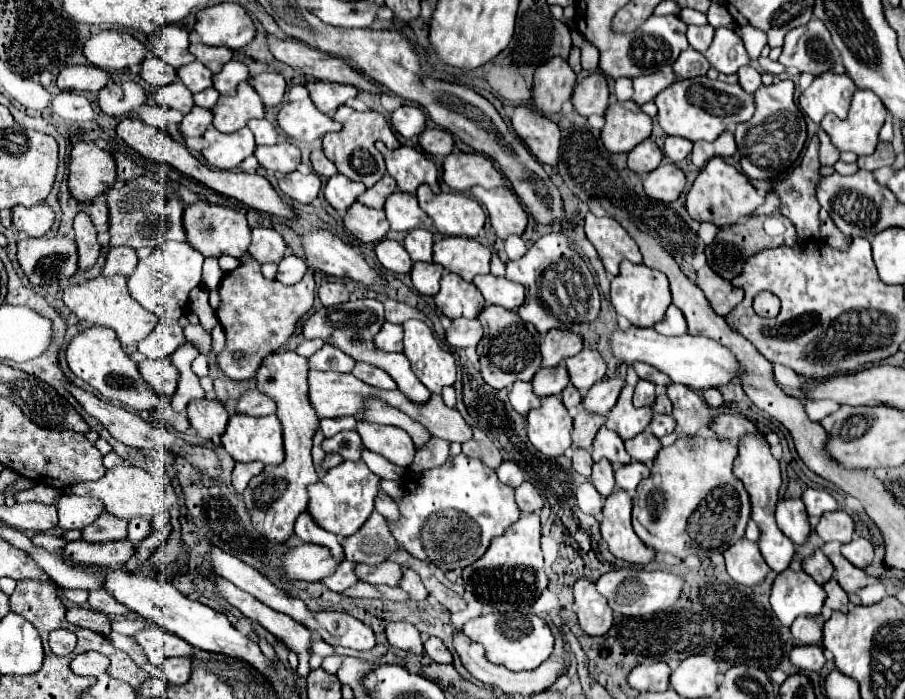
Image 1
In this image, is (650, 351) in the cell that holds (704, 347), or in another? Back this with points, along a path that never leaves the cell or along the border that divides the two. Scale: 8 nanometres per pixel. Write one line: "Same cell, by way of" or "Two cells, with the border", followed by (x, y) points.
Same cell, by way of (677, 352)

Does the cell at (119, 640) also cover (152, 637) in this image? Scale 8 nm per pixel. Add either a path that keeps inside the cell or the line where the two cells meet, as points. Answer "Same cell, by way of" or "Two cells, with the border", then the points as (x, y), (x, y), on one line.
Two cells, with the border (133, 637), (137, 644), (145, 651), (149, 662), (153, 666), (163, 667)

